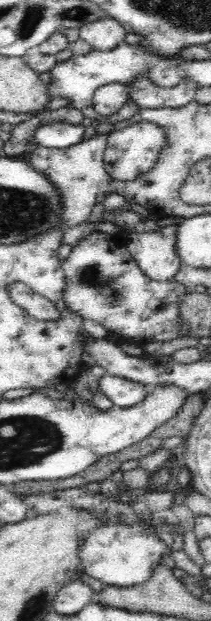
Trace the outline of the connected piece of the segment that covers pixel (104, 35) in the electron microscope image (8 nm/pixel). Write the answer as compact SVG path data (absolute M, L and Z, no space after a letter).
M108 16L96 19L78 27L80 39L88 43L93 50L110 51L119 47L126 38L126 28Z

